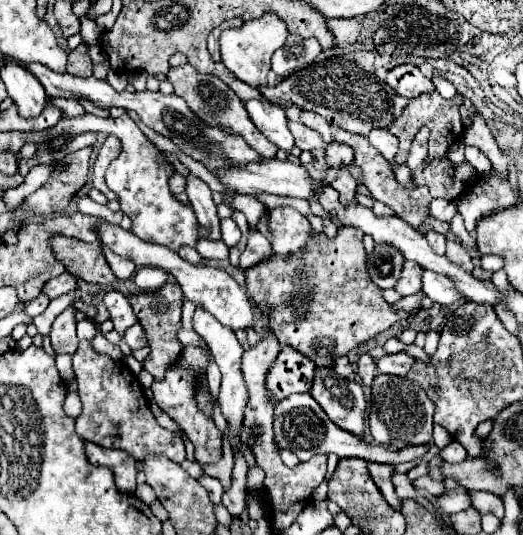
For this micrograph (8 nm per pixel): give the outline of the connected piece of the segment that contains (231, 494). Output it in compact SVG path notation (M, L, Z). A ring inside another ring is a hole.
M234 448L234 472L232 472L232 486L224 492L224 506L232 516L240 516L246 510L246 498L248 498L248 464L240 450Z

